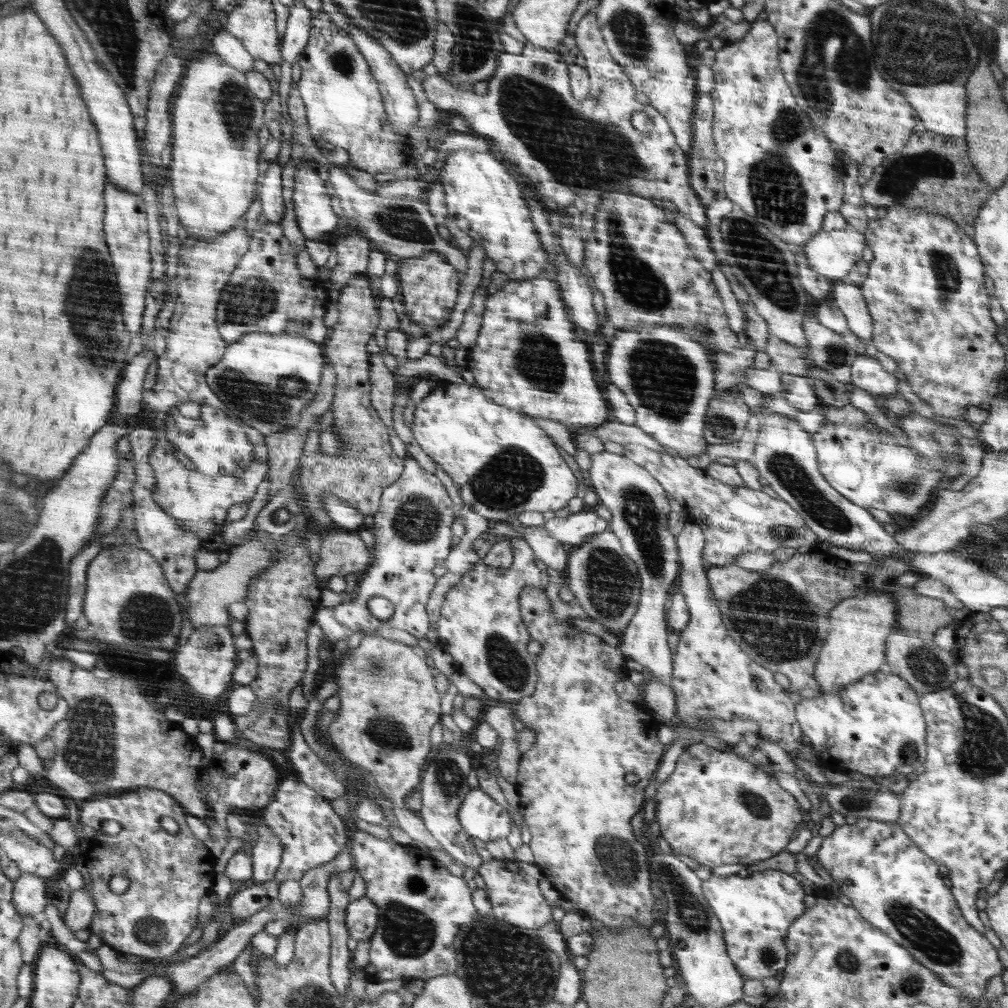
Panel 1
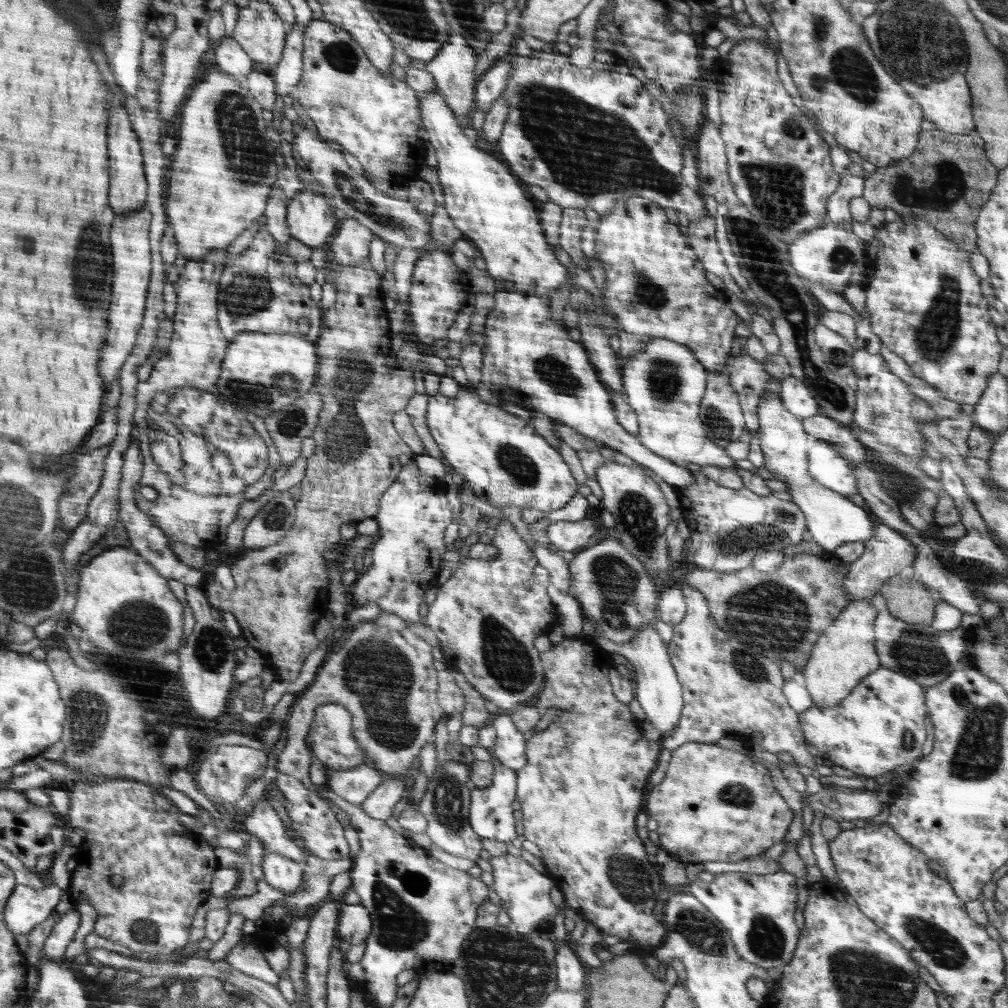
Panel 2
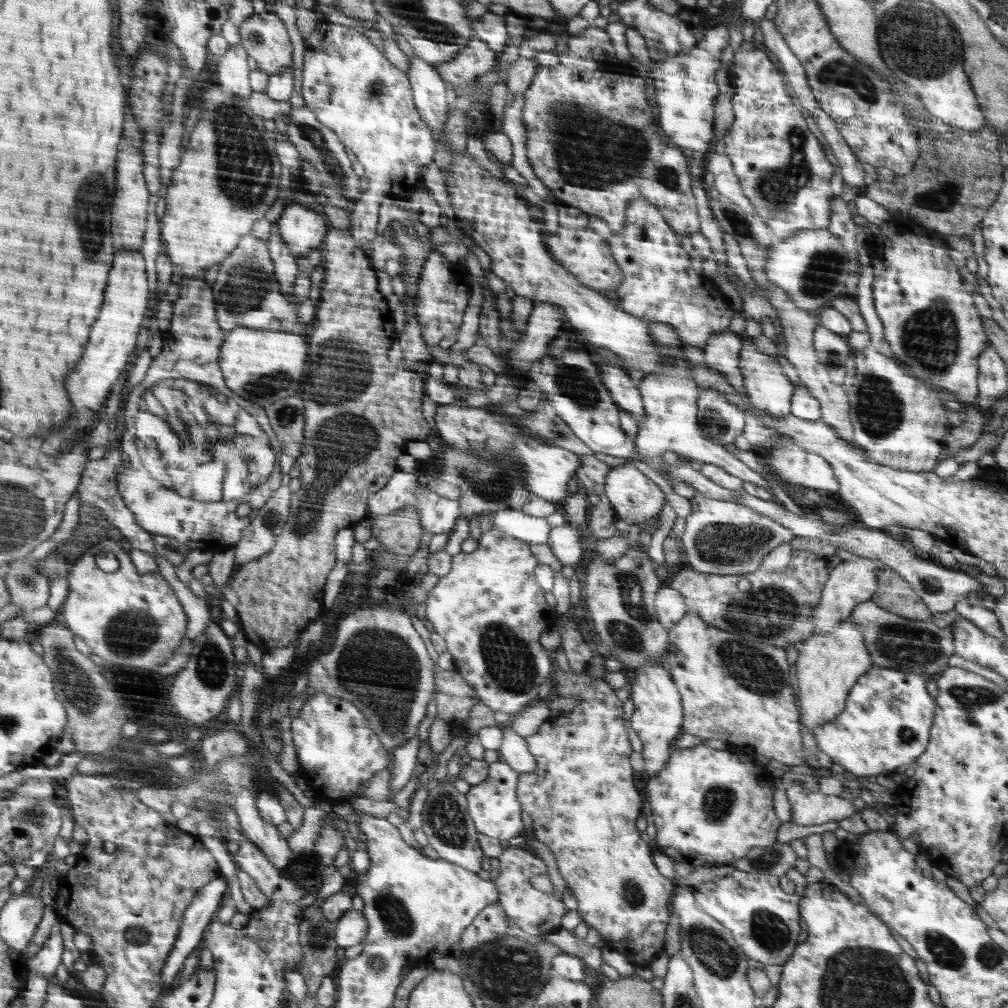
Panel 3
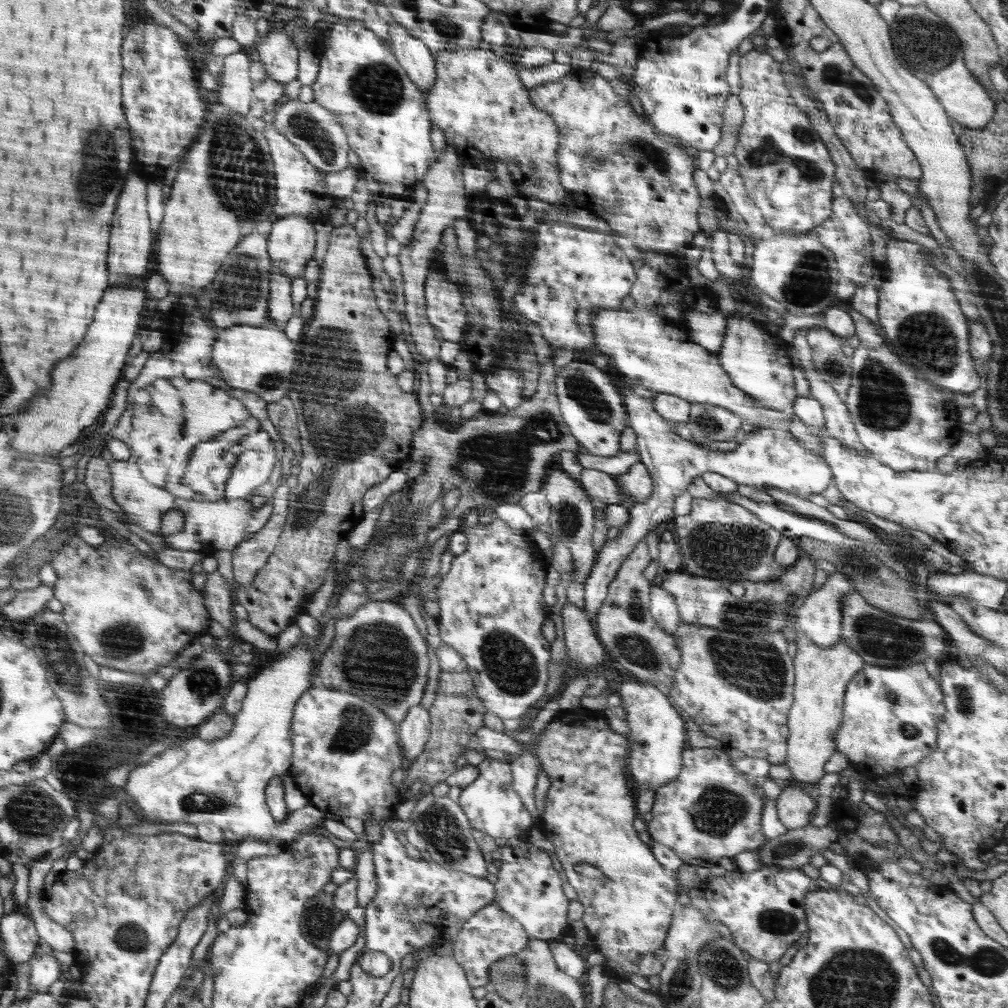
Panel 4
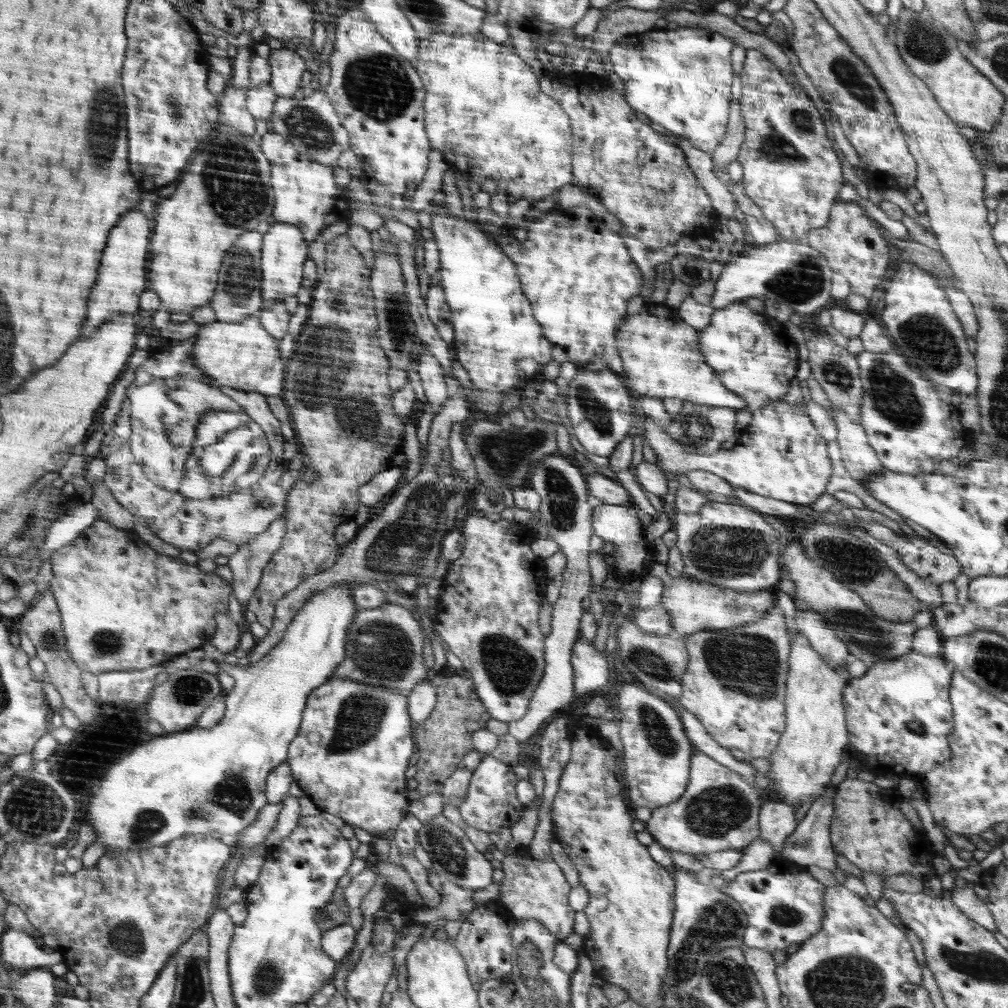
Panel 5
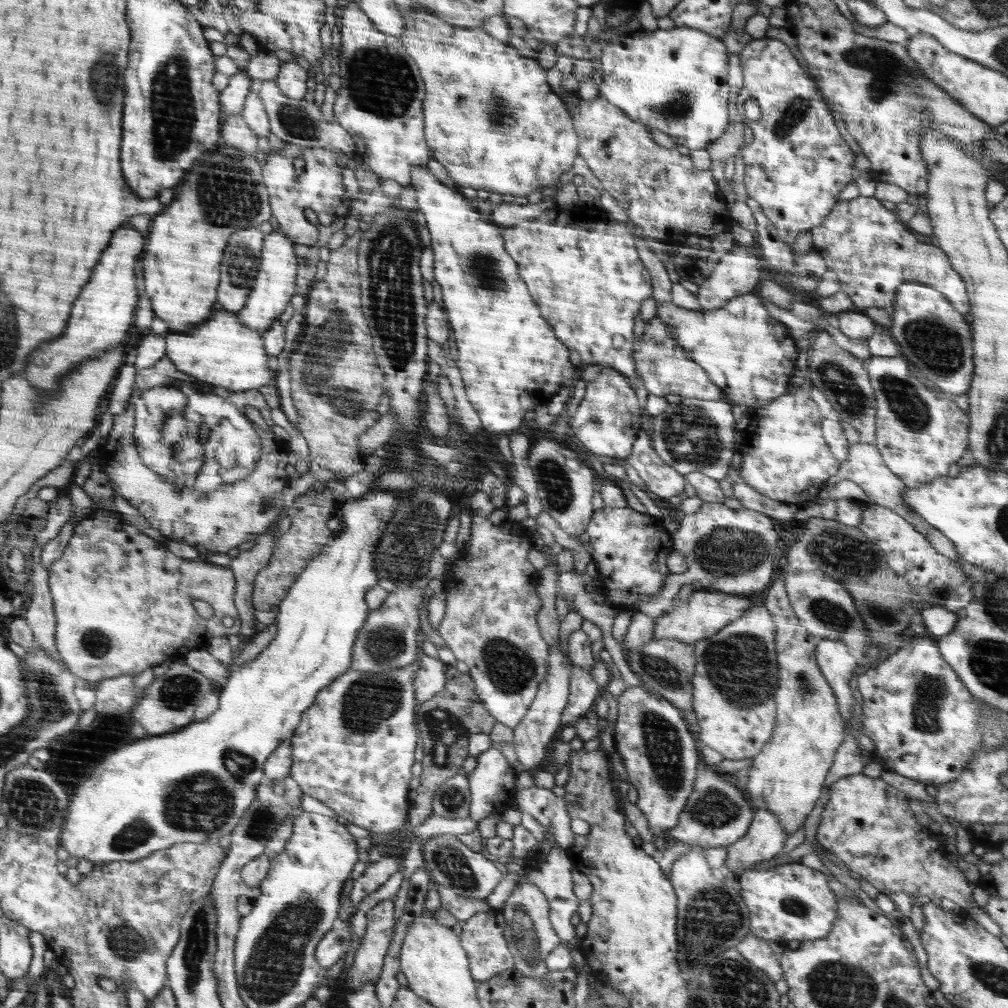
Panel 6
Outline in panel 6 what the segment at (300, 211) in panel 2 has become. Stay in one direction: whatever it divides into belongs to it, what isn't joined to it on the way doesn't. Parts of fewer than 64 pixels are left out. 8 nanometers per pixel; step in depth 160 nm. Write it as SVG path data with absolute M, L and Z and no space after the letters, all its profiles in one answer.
M280 229L268 234L263 248L263 268L260 269L259 277L256 278L255 289L251 290L247 298L244 310L240 310L240 322L256 332L266 332L275 324L278 316L284 312L288 306L290 298L297 292L296 275L297 266L296 255L294 254L295 242L288 238Z

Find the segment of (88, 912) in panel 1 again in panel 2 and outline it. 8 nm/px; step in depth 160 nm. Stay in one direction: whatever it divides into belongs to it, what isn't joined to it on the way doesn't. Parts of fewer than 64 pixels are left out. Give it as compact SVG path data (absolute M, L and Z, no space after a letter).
M76 908L60 916L60 921L53 926L51 934L44 943L44 961L61 963L66 946L72 942L80 926L80 913Z

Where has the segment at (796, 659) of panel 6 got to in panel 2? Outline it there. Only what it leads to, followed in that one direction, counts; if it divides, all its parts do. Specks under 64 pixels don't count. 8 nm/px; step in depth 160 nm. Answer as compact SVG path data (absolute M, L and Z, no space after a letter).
M870 600L852 601L816 641L800 676L814 705L826 708L839 705L865 676L881 667L875 647L876 614Z

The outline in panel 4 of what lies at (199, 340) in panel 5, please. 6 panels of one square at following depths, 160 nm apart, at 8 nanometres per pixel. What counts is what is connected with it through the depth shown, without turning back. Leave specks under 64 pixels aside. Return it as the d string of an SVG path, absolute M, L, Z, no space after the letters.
M232 326L220 332L220 338L216 338L214 348L216 350L212 350L212 355L216 356L216 367L220 368L220 376L228 386L252 391L268 404L279 402L286 396L298 354L294 352L292 340L282 334L278 326Z

